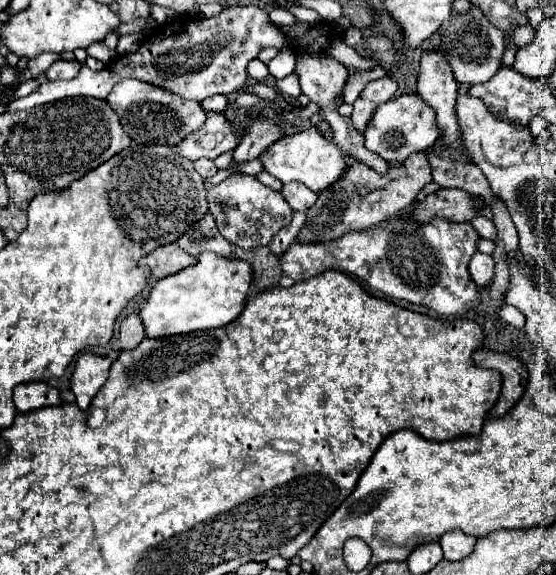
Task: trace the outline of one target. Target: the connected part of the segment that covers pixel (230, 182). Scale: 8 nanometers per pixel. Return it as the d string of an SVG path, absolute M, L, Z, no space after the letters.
M230 175L222 183L208 189L206 201L208 211L216 219L222 237L242 249L256 249L268 245L272 237L292 219L292 209L288 207L288 203L284 203L284 197L250 175Z

